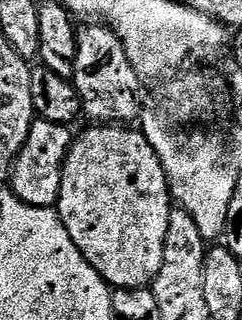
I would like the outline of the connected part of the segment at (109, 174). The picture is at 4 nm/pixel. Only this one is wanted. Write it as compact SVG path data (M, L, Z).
M90 125L90 128L83 133L82 136L75 138L70 144L70 152L66 154L66 160L62 165L62 184L60 185L60 197L58 198L58 206L56 208L58 215L64 221L64 229L68 229L68 237L72 237L72 241L76 245L76 249L80 249L80 253L83 257L87 259L101 273L102 278L110 284L111 288L121 289L124 287L150 287L154 282L154 278L160 273L160 265L164 261L164 237L168 233L168 221L170 220L170 212L172 210L172 192L170 190L170 185L166 181L166 174L162 168L162 162L160 157L156 157L156 153L152 149L152 145L148 145L145 135L142 134L141 130L134 129L134 131L129 131L131 128L126 125Z

